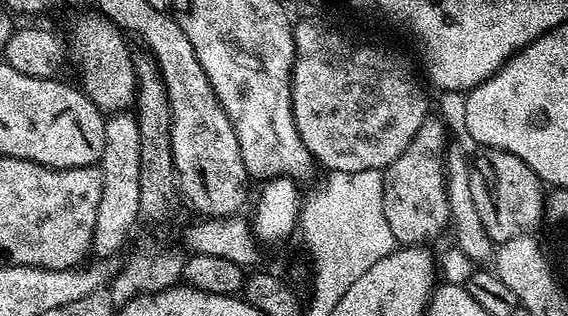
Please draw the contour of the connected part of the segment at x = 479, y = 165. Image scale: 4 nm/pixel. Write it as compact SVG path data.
M478 147L476 151L477 153L472 153L469 166L471 202L475 202L475 210L479 210L483 230L487 230L494 245L507 242L511 238L536 233L536 228L545 220L547 192L535 170L531 170L527 162L498 148Z

